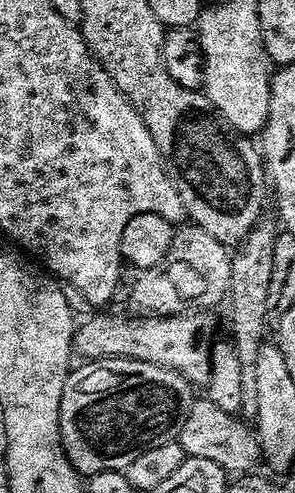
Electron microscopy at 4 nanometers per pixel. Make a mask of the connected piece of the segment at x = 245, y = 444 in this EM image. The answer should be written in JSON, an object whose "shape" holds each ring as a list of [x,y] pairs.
{"shape":[[[206,396],[196,397],[192,401],[189,416],[185,416],[185,424],[181,424],[177,440],[186,457],[213,460],[213,464],[221,464],[221,468],[228,472],[251,472],[261,462],[256,431],[246,421],[217,407]]]}

